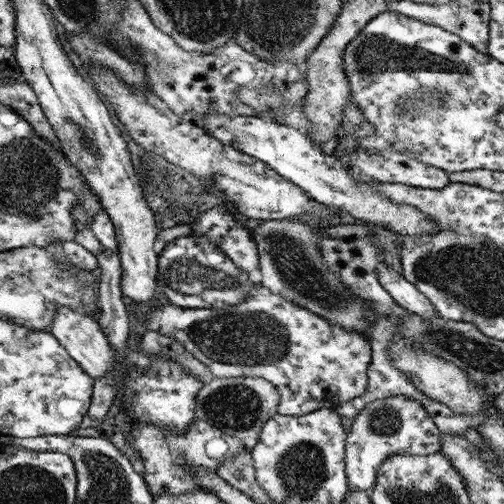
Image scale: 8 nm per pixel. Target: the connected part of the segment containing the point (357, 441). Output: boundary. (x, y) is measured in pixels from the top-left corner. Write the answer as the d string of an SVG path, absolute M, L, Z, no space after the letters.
M404 395L389 396L375 400L356 418L347 438L347 484L352 490L366 490L369 494L375 487L379 466L395 454L419 454L426 456L441 450L442 433L427 415L424 407Z

